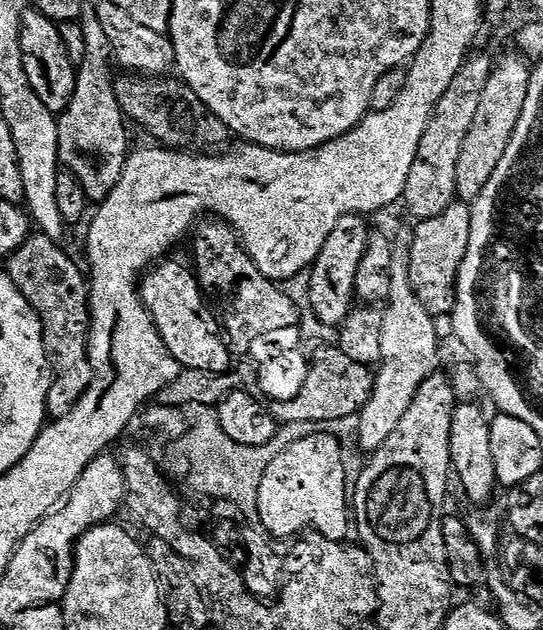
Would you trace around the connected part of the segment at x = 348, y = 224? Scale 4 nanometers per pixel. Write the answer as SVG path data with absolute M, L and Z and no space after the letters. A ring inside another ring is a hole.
M343 216L341 222L333 226L333 234L325 238L321 254L317 254L309 269L311 285L307 288L307 300L311 303L312 314L323 324L342 324L353 307L353 301L356 299L357 270L361 266L361 258L365 258L367 244L371 241L372 229L367 228L367 223L362 216Z

